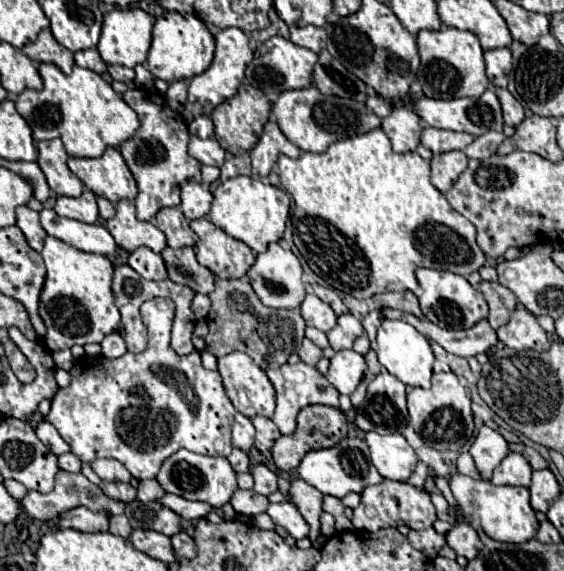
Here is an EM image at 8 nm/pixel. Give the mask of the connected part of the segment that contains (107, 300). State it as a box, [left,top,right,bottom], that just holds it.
[39,236,121,350]

